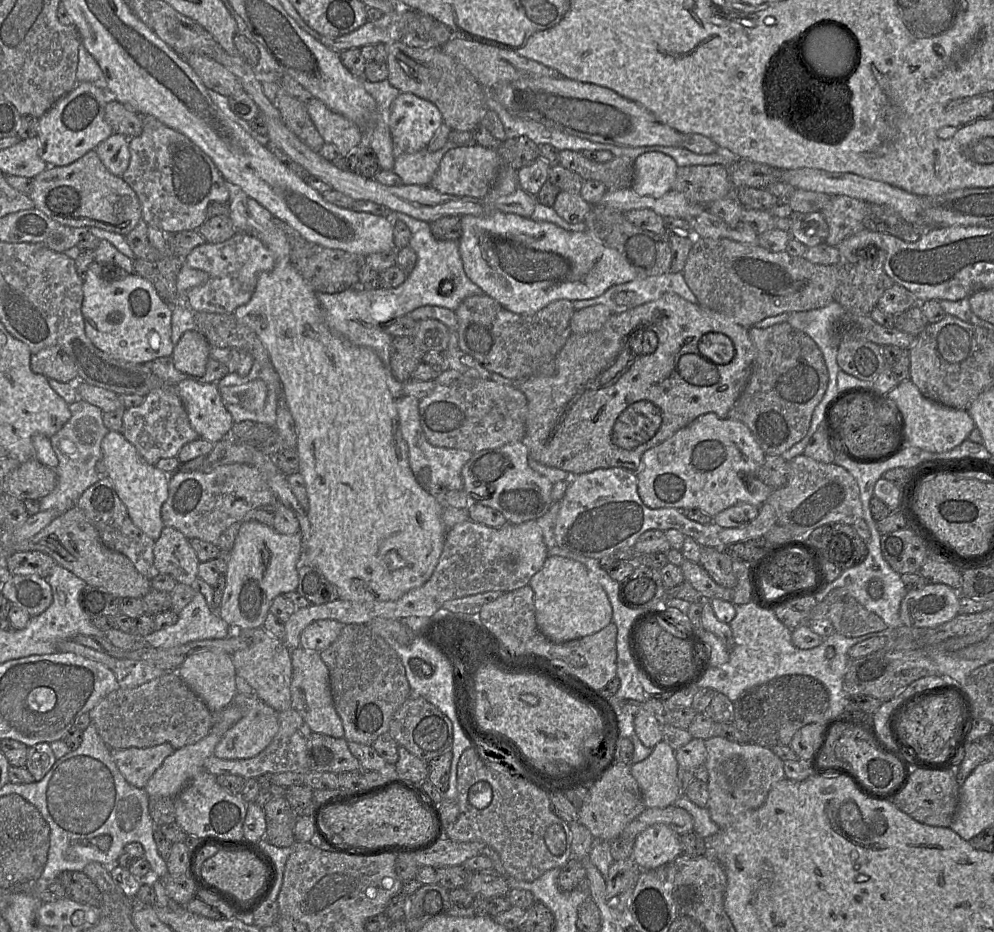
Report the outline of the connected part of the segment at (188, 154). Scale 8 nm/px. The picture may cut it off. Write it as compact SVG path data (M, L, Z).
M142 115L142 122L141 134L129 138L130 162L122 175L140 201L142 219L167 235L198 230L211 203L228 202L226 180L213 160L187 136L151 115Z

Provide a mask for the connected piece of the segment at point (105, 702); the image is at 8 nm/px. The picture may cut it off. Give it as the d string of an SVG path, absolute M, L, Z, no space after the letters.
M176 671L166 672L136 687L112 691L88 715L102 741L117 750L148 748L164 743L176 750L204 738L213 724L213 713Z

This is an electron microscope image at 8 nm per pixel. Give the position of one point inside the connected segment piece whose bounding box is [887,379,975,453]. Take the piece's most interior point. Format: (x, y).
(930, 426)

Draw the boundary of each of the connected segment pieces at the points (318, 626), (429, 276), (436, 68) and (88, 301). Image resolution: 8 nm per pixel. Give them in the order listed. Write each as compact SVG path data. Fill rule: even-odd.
M333 619L311 622L300 634L300 646L320 652L331 645L345 624Z
M392 212L392 220L404 222L411 232L409 246L415 251L417 261L406 280L397 288L378 287L365 290L355 286L337 293L316 293L330 330L355 346L373 350L386 369L386 383L394 399L403 396L404 383L392 375L390 350L393 337L384 327L388 322L425 305L439 306L455 311L467 297L483 295L483 290L473 283L463 269L459 243L454 240L437 240L431 233L429 222L418 220L401 212Z
M401 41L385 44L389 83L403 93L412 93L435 104L443 122L452 130L474 131L487 107L485 92L474 76L454 58L438 48L410 47Z
M93 261L83 276L82 315L86 336L99 350L117 360L144 364L159 357L171 356L174 344L171 341L172 306L162 299L154 285L136 273L127 274L118 280L107 280L109 265Z

